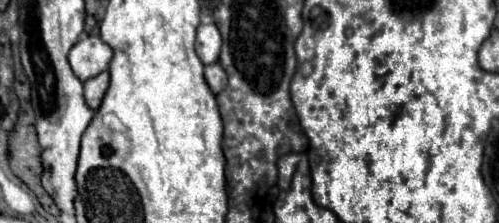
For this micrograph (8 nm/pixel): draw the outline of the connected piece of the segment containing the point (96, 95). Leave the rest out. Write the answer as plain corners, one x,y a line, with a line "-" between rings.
103,71
103,73
99,73
97,77
85,81
83,87
85,87
87,105
89,105
93,111
97,111
99,105
101,105
101,101
103,101
103,97
105,97
105,93
107,93
107,87
109,87
109,71

